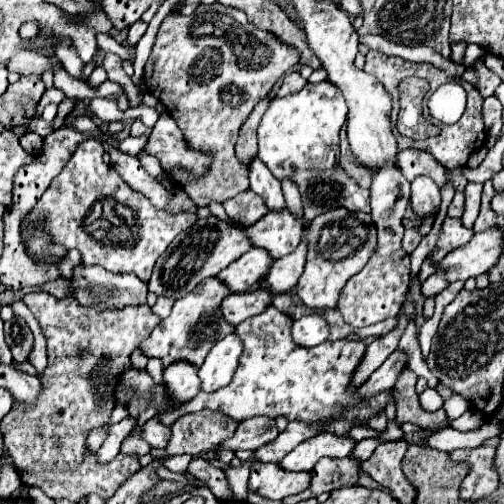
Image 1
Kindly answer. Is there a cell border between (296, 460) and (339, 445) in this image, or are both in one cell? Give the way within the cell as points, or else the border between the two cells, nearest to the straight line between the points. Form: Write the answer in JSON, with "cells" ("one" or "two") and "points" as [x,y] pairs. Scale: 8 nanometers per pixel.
{"cells":"one","points":[[319,446]]}

